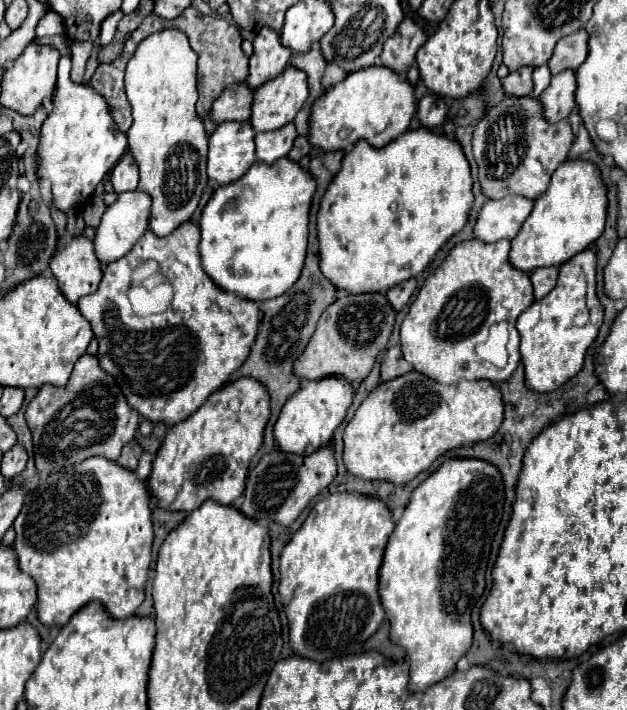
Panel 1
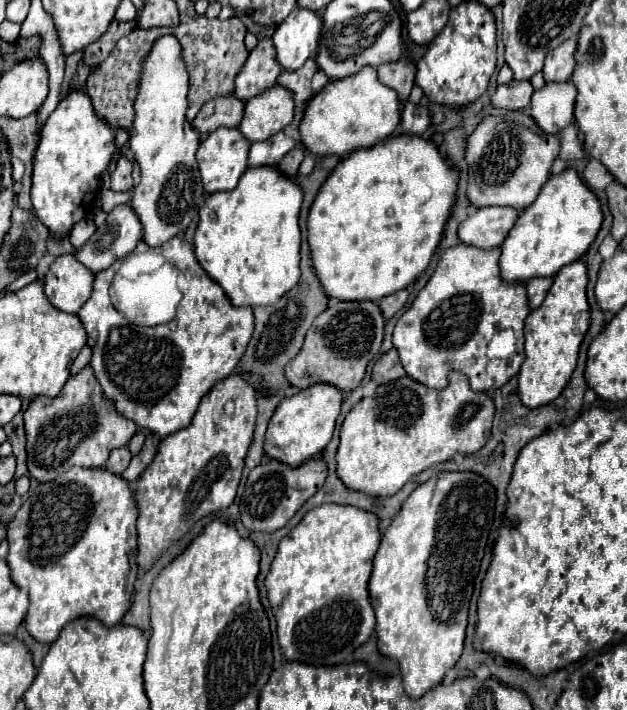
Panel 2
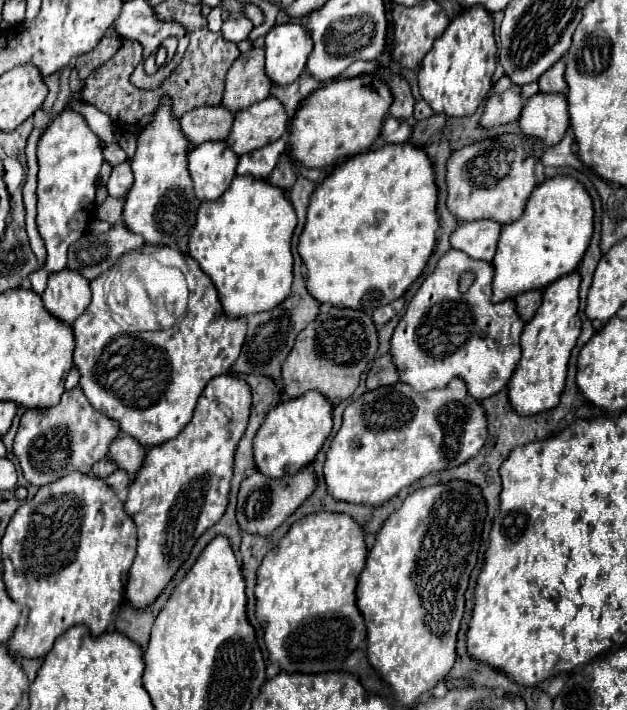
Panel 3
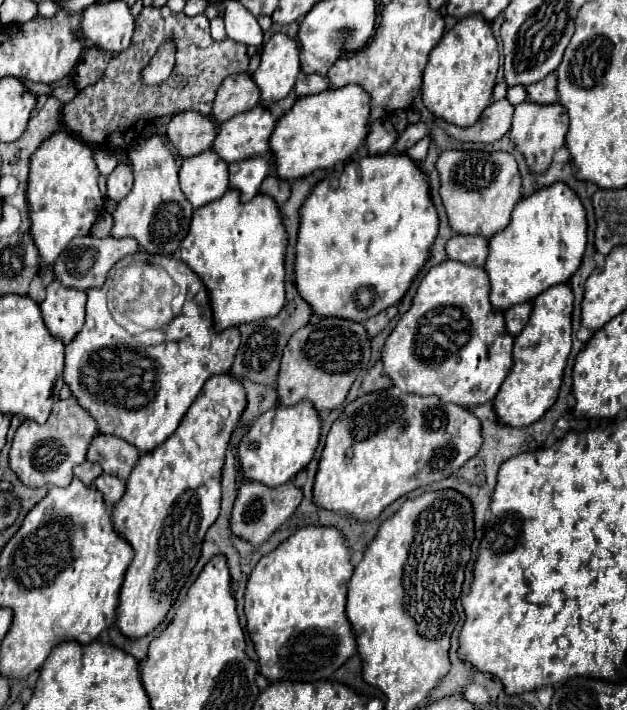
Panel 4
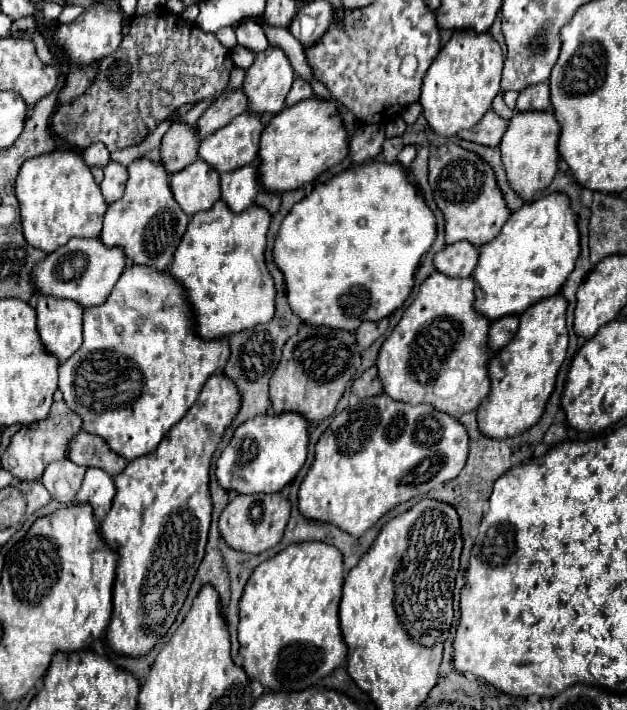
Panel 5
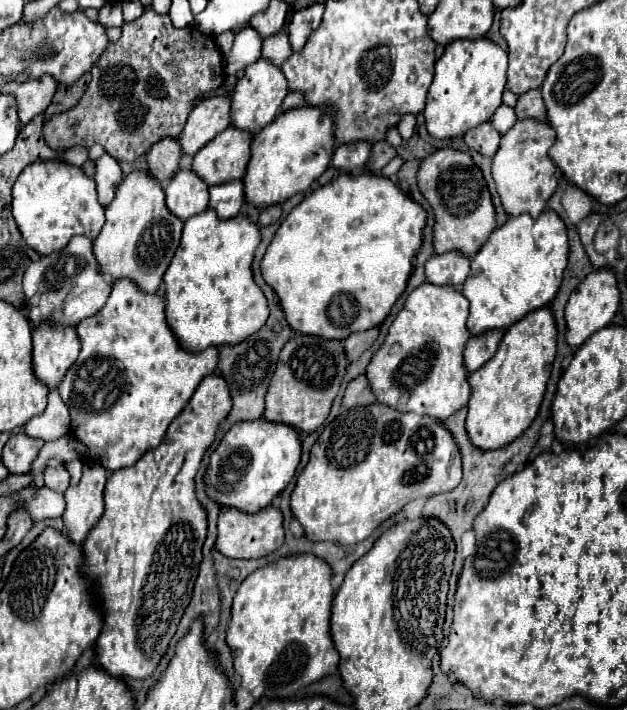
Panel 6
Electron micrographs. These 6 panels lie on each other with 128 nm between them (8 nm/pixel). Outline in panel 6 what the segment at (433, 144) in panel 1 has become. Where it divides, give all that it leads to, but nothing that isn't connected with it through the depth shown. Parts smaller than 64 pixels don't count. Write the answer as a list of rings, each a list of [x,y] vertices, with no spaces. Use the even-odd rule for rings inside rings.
[[[370,172],[352,176],[352,174],[340,174],[338,178],[334,178],[332,182],[320,186],[318,190],[314,190],[310,196],[306,196],[288,216],[286,220],[280,224],[272,244],[268,246],[264,260],[262,260],[262,274],[264,280],[276,290],[278,298],[280,298],[280,306],[284,308],[286,320],[288,324],[304,334],[314,334],[314,336],[322,336],[322,338],[330,338],[330,340],[344,340],[346,336],[350,336],[352,332],[362,332],[368,330],[372,326],[380,326],[384,322],[384,318],[390,314],[392,306],[396,304],[396,300],[400,298],[400,294],[406,290],[406,282],[410,278],[412,272],[412,260],[418,254],[420,246],[422,246],[422,234],[426,228],[426,210],[412,200],[408,194],[404,194],[392,180],[384,178],[384,176],[376,176]]]

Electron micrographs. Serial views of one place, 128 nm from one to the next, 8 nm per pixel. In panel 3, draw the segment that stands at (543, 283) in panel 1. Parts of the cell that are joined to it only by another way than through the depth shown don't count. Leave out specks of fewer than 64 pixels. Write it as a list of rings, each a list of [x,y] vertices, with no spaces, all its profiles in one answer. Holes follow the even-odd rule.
[[[524,292],[524,296],[516,296],[516,304],[522,320],[530,320],[542,304],[542,292]]]

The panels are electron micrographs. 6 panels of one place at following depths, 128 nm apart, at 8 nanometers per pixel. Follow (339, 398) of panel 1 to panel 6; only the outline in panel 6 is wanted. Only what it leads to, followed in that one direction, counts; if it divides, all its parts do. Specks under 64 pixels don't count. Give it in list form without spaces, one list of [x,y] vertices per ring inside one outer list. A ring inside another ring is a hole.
[[[264,418],[234,424],[210,456],[208,496],[220,506],[234,506],[244,512],[258,512],[268,506],[294,478],[300,464],[302,442],[290,424],[272,424]]]

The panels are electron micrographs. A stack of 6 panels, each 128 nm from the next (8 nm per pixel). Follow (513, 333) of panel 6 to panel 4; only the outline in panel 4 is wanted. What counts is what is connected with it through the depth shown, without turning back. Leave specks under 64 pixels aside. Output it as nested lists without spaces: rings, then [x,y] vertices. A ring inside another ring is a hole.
[[[564,282],[564,284],[558,284],[556,288],[548,288],[548,292],[544,292],[544,296],[538,296],[532,302],[532,306],[534,306],[534,310],[532,310],[532,316],[530,316],[528,324],[514,338],[514,366],[512,366],[508,378],[504,380],[504,384],[500,386],[500,390],[494,398],[494,412],[496,412],[498,420],[504,422],[504,424],[510,424],[510,426],[534,424],[556,402],[558,390],[560,390],[560,384],[562,384],[562,374],[564,374],[564,368],[566,368],[566,358],[568,358],[570,348],[572,348],[574,294],[572,294],[570,284]]]

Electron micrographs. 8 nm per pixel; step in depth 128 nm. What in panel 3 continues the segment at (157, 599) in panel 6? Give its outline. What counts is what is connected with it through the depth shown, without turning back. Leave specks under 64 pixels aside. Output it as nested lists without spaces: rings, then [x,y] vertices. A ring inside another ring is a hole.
[[[232,374],[216,376],[198,398],[190,424],[174,440],[148,450],[124,504],[138,528],[138,554],[126,584],[126,598],[136,608],[146,608],[154,602],[188,558],[200,534],[224,514],[234,454],[248,428],[250,404],[250,386],[242,378]]]

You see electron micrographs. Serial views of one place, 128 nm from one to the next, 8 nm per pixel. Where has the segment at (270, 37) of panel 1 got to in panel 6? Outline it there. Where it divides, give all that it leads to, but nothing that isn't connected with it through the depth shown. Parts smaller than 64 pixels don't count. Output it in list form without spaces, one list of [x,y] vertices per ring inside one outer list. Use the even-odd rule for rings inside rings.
[[[228,96],[204,98],[194,106],[180,134],[184,154],[196,154],[202,146],[206,146],[216,134],[220,134],[228,126]]]

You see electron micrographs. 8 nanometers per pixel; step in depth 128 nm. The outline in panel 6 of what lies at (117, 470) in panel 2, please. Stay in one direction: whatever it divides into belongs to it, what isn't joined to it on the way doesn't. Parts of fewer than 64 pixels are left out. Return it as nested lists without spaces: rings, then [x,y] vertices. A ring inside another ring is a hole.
[[[64,464],[56,466],[56,468],[46,468],[44,470],[44,484],[54,490],[54,492],[60,492],[64,494],[66,488],[70,486],[70,472],[66,470]]]

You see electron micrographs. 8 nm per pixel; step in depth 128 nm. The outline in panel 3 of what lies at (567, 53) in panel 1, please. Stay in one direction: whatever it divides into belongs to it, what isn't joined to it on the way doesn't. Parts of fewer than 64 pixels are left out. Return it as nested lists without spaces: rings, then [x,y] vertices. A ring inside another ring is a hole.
[[[564,58],[558,60],[544,76],[538,80],[540,92],[566,92],[566,80],[564,80]]]

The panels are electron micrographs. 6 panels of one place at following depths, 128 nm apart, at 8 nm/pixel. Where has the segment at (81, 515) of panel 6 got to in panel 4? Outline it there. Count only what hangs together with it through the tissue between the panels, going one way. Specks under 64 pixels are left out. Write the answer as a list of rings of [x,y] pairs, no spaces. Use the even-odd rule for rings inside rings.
[[[100,474],[94,482],[94,486],[104,494],[108,504],[116,504],[122,496],[124,496],[124,482],[118,476],[108,476],[108,474]]]

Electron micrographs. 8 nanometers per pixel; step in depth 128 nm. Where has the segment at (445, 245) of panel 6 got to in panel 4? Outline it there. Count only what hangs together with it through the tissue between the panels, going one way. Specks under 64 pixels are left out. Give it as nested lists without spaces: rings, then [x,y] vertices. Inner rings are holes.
[[[446,150],[438,158],[438,172],[440,172],[440,196],[450,220],[450,226],[456,234],[482,234],[494,236],[504,226],[510,224],[510,214],[514,204],[522,198],[522,178],[518,164],[512,154],[508,152],[484,152],[484,150]]]

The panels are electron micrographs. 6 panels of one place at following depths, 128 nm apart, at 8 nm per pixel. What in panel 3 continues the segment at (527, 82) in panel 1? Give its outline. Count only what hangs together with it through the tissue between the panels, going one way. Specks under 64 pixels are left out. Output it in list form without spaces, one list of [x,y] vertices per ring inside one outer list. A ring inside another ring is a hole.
[[[514,84],[504,94],[492,94],[486,100],[480,124],[482,126],[498,126],[498,124],[506,124],[506,122],[518,120],[522,108],[524,108],[522,86]]]

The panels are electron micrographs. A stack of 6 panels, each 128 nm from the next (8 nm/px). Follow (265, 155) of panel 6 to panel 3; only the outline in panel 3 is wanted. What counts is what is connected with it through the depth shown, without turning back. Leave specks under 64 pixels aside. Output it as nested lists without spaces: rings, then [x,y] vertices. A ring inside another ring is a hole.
[[[376,74],[332,80],[314,90],[298,110],[290,126],[292,156],[306,168],[322,168],[344,156],[366,152],[376,138],[392,106],[392,92]]]

